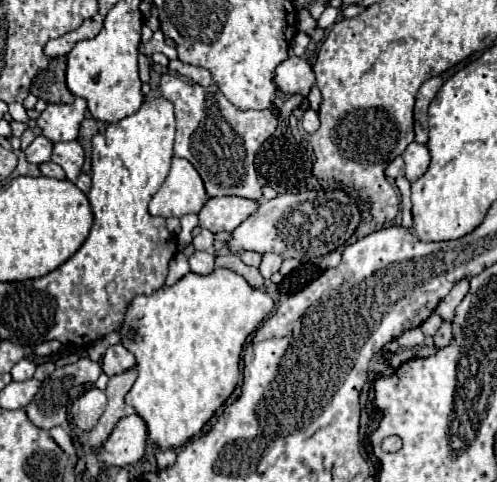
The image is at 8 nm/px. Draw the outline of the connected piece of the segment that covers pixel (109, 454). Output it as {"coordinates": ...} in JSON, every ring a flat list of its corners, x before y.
{"coordinates":[[124,416,106,444,100,450,100,460,110,466,130,466,136,464,146,450,146,440,148,440,148,428,146,422,138,416]]}

